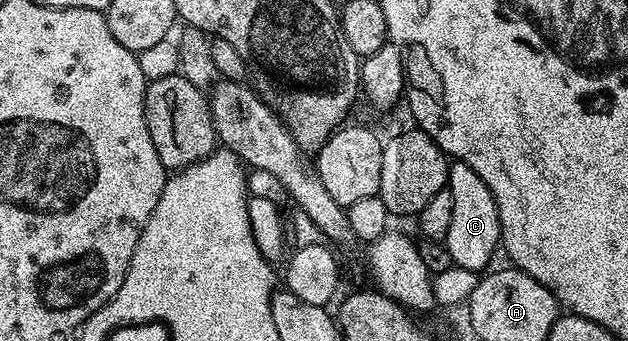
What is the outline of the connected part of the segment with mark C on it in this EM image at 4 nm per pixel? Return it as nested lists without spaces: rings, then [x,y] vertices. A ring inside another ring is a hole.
[[[458,162],[449,166],[446,189],[450,197],[454,197],[454,210],[450,220],[450,233],[446,233],[443,245],[455,266],[467,271],[483,272],[489,266],[487,263],[491,261],[492,254],[501,246],[500,218],[494,193],[490,193],[490,185],[486,185],[486,181],[482,181],[482,177],[478,177],[478,173],[470,169],[470,165]]]

